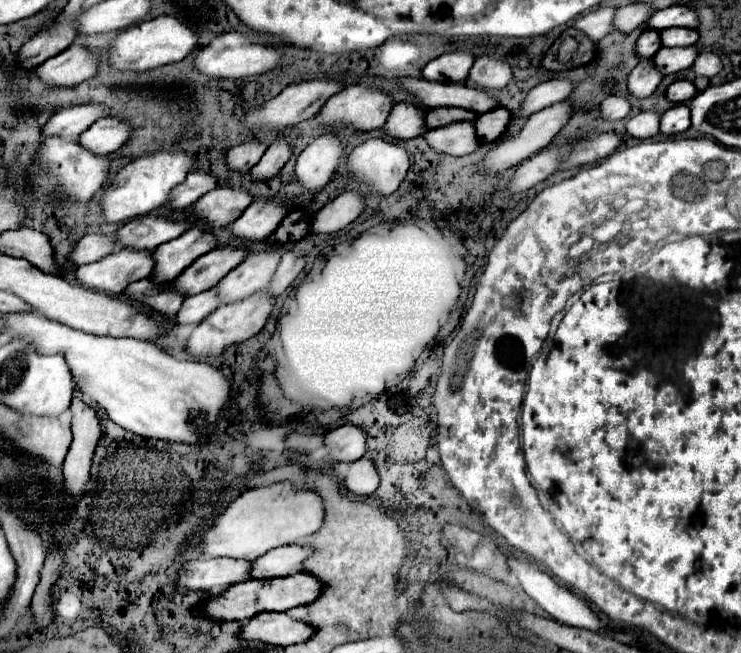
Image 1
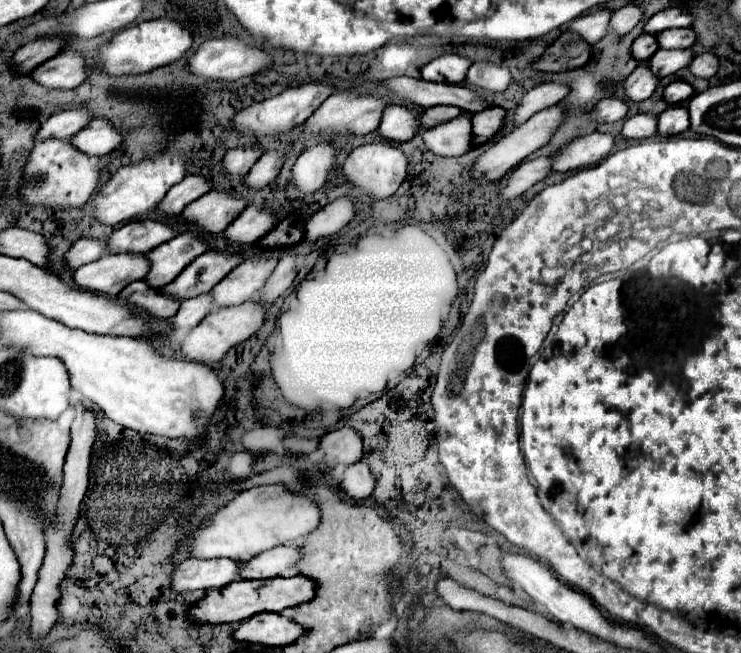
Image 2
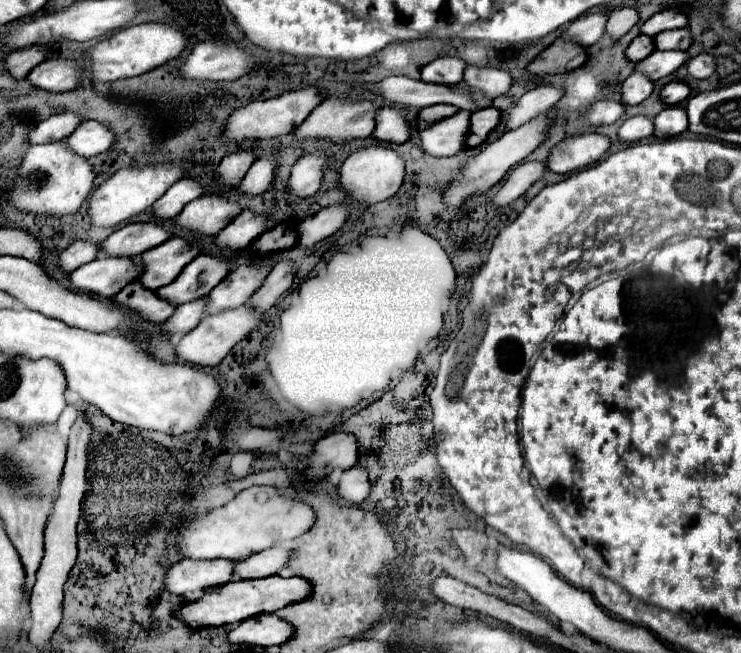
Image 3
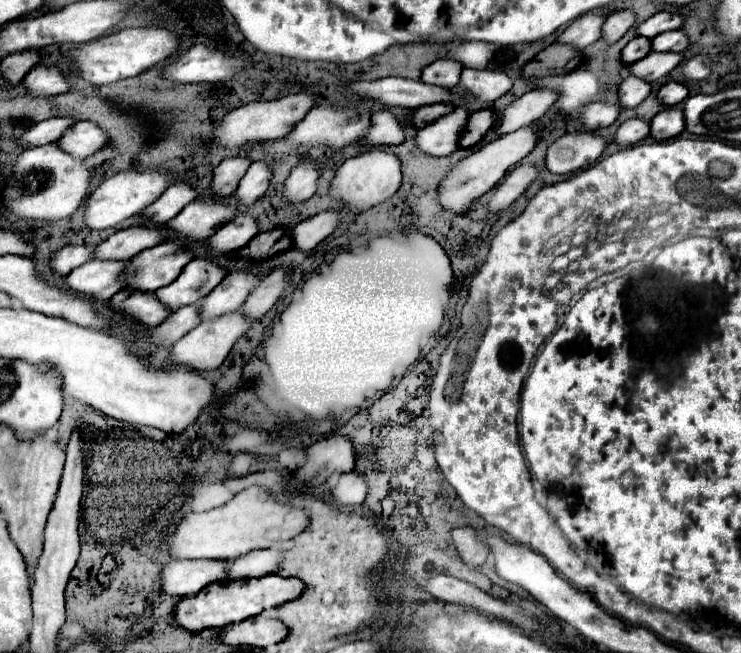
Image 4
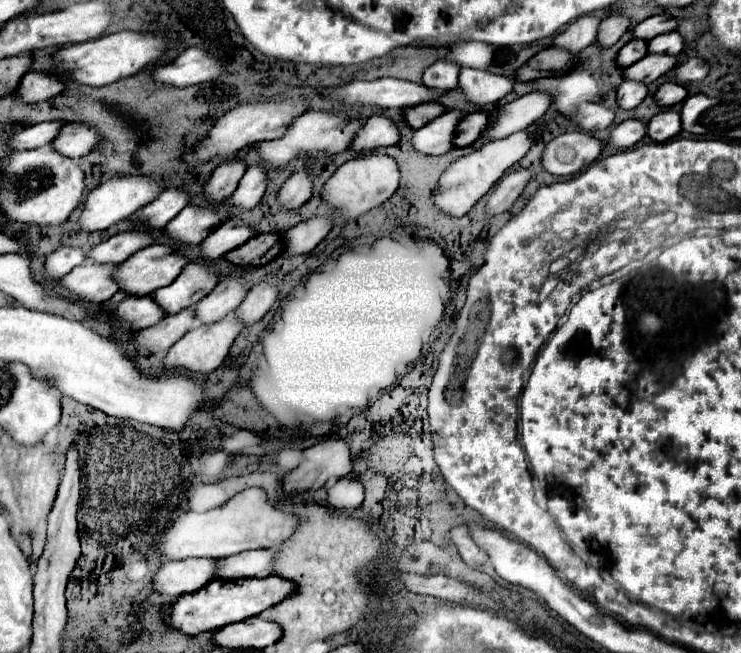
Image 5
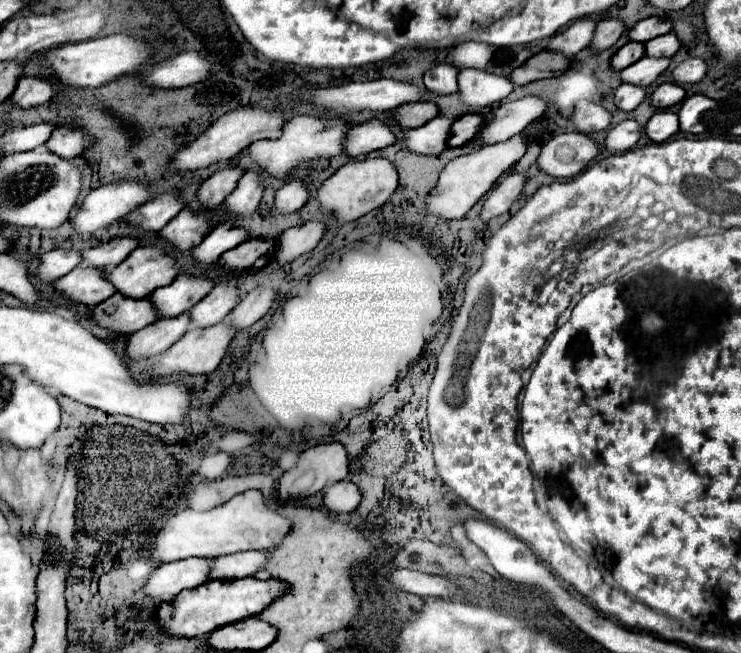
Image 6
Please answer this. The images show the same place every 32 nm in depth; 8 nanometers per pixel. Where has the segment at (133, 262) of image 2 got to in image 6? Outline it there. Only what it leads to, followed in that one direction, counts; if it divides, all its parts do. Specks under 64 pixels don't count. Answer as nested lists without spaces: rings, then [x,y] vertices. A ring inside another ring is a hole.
[[[80,264],[70,274],[56,280],[56,290],[64,292],[74,304],[96,306],[116,292],[114,284],[108,282],[108,272],[110,268],[92,268]]]

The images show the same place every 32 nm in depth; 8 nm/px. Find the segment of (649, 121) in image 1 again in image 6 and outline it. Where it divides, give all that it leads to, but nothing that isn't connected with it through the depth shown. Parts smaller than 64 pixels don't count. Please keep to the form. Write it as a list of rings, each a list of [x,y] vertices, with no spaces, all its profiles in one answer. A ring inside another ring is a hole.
[[[624,120],[620,122],[618,126],[614,126],[610,132],[608,132],[608,138],[606,138],[606,148],[610,152],[624,152],[624,150],[630,150],[642,136],[644,128],[636,122],[636,120]]]

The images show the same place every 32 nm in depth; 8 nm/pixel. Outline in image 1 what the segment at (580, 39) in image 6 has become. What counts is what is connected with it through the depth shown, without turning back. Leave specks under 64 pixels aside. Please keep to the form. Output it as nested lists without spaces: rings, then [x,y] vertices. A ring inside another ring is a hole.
[[[604,6],[604,8],[598,8],[598,10],[592,10],[590,14],[582,16],[580,20],[574,22],[574,28],[578,28],[580,32],[584,32],[586,36],[590,36],[594,42],[602,40],[608,32],[614,30],[612,26],[612,18],[616,14],[618,8],[612,8],[612,6]]]

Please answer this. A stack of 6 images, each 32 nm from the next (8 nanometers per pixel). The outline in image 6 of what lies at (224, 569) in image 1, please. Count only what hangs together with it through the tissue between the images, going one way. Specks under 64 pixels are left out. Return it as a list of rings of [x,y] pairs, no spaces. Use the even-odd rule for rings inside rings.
[[[186,558],[160,564],[152,572],[148,584],[144,586],[144,592],[152,598],[172,602],[182,590],[198,588],[200,584],[208,582],[208,564],[208,558]]]

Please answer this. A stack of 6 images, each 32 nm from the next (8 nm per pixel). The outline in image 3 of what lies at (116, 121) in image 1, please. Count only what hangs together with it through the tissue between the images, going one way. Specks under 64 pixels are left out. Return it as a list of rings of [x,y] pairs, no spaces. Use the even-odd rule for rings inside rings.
[[[98,120],[82,122],[78,130],[66,138],[66,144],[70,146],[70,150],[86,158],[108,152],[116,142],[118,142],[116,134]]]

